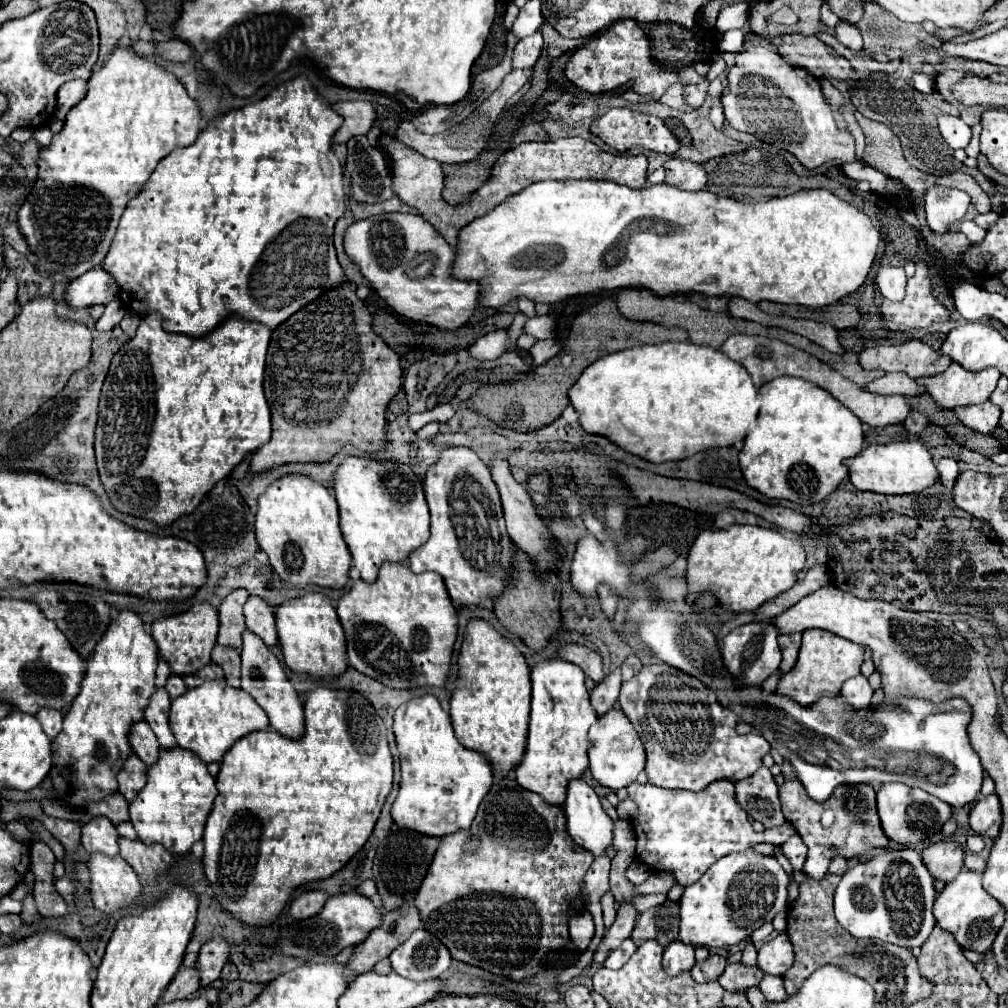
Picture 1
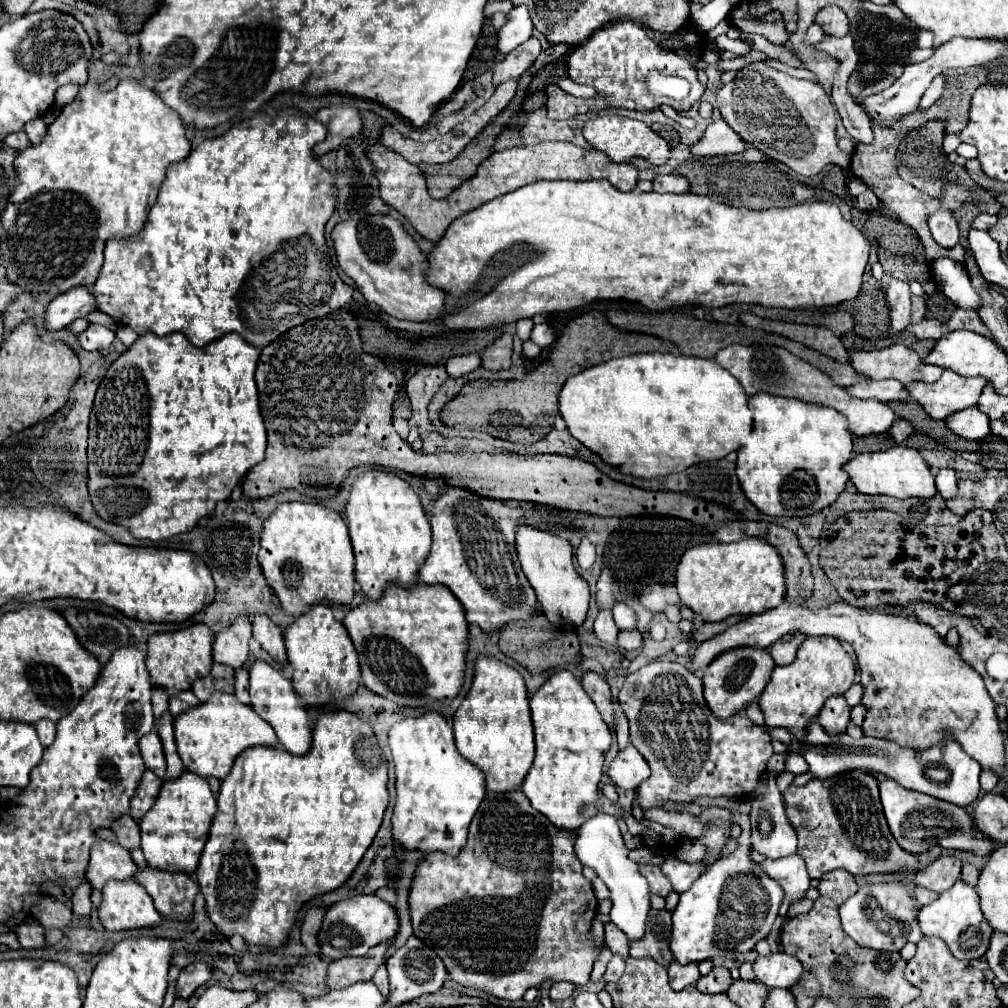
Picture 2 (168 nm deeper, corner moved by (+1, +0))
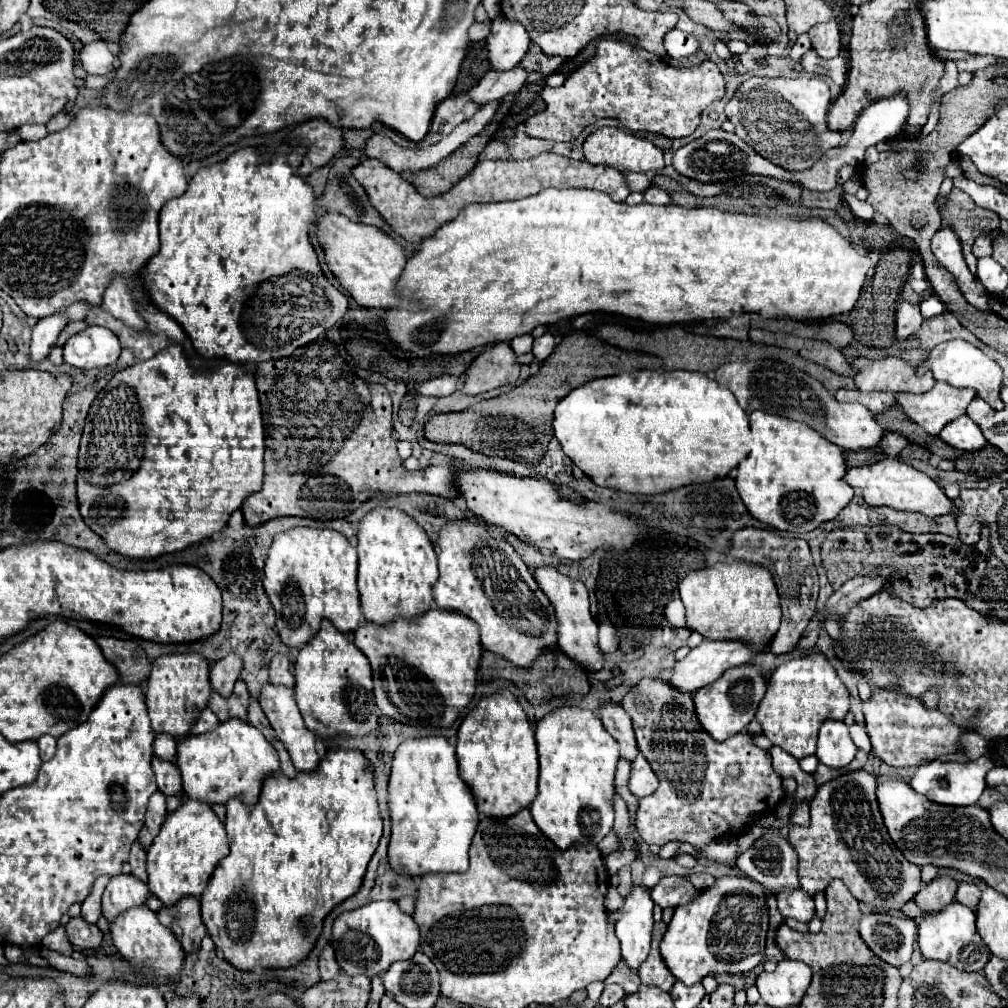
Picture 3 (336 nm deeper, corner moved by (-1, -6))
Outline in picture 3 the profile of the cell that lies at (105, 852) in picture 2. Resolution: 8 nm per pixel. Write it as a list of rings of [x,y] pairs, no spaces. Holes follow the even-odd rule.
[[[134,874],[112,876],[102,896],[102,912],[108,922],[112,922],[122,910],[144,904],[148,894],[148,886],[142,880],[134,878]]]

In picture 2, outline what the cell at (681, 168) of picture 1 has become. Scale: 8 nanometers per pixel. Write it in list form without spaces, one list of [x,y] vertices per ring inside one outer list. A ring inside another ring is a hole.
[[[660,174],[652,180],[652,190],[654,192],[670,192],[670,194],[684,194],[688,192],[688,184],[686,180],[682,180],[682,176],[674,176],[674,174]]]

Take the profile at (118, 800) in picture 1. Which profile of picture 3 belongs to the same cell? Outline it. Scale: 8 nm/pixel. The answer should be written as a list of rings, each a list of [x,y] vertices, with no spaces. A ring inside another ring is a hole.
[[[134,842],[134,844],[132,844],[128,864],[130,864],[130,868],[132,868],[130,872],[132,872],[136,878],[140,878],[140,880],[146,882],[146,850],[142,848],[140,842]]]

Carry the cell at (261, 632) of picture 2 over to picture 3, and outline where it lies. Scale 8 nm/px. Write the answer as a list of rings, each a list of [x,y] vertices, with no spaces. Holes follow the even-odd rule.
[[[274,654],[270,662],[270,682],[284,684],[284,686],[294,686],[294,674],[292,674],[292,664],[284,654]]]

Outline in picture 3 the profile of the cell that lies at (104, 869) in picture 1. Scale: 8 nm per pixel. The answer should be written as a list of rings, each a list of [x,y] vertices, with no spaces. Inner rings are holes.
[[[146,904],[134,906],[118,914],[110,924],[110,936],[118,952],[128,958],[134,966],[140,966],[144,974],[162,976],[162,978],[178,978],[184,952],[180,942],[174,938],[174,934],[158,922],[156,912],[152,912]]]

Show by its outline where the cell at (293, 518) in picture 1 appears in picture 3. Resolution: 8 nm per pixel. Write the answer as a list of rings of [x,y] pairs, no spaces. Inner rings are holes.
[[[294,526],[292,530],[274,536],[264,566],[264,590],[276,610],[276,628],[284,644],[294,648],[304,646],[318,632],[322,618],[328,618],[344,634],[358,628],[362,610],[360,610],[360,594],[356,588],[356,566],[358,566],[356,548],[348,542],[344,534],[336,530]]]

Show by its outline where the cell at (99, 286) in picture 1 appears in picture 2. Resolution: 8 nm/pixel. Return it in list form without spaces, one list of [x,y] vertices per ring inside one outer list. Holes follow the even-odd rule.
[[[74,288],[64,294],[58,294],[46,308],[44,324],[50,332],[66,328],[76,318],[84,318],[88,312],[96,310],[96,304],[88,288]]]

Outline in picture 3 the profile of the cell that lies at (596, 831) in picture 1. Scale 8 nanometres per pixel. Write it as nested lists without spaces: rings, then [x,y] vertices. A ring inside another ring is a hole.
[[[632,884],[622,906],[618,908],[620,918],[616,922],[616,936],[622,946],[622,958],[632,970],[636,970],[650,952],[650,936],[654,926],[652,908],[654,902],[648,888],[638,884]]]

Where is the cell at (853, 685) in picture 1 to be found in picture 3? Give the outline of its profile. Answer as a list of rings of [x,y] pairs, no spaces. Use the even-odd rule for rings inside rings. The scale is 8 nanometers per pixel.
[[[842,720],[822,722],[816,756],[830,768],[842,768],[854,760],[856,746],[848,734],[848,726]]]

